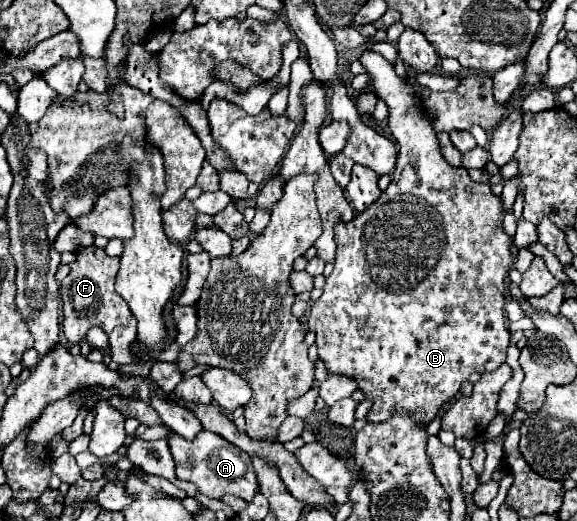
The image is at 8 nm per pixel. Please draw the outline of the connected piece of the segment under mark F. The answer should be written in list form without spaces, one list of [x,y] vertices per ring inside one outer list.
[[[89,245],[87,249],[79,249],[75,253],[75,261],[69,265],[71,273],[65,277],[61,285],[63,299],[63,335],[69,343],[83,343],[85,335],[91,327],[101,327],[109,337],[111,359],[119,364],[133,364],[133,355],[129,345],[137,337],[137,321],[115,291],[115,277],[119,271],[119,257],[109,257],[105,249]]]

